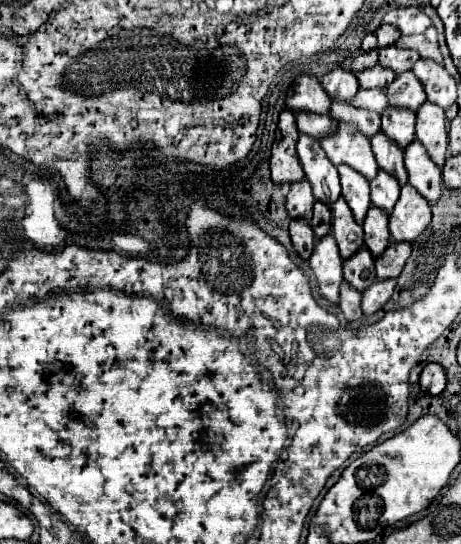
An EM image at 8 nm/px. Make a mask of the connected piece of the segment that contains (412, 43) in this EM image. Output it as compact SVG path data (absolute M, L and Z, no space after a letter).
M432 26L420 36L402 36L396 42L396 46L404 50L416 50L426 60L434 60L438 64L442 62L442 54L438 50L438 40L436 40L436 30Z

